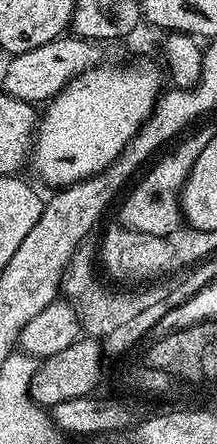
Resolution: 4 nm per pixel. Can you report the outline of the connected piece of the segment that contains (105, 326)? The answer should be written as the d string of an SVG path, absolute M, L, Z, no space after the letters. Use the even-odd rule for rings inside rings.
M91 233L81 241L79 248L75 248L69 267L66 268L65 275L61 278L61 290L64 297L76 306L82 331L86 335L101 340L105 335L115 332L115 328L121 327L137 314L142 314L145 309L152 308L159 303L159 300L163 300L166 287L157 286L161 284L141 284L136 288L118 288L113 284L104 286L101 283L102 275L93 274L93 269L98 269L98 266L99 238L96 233Z

